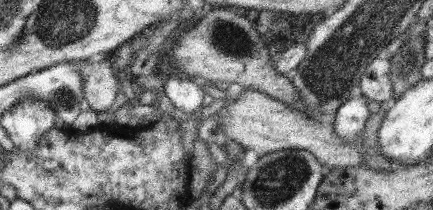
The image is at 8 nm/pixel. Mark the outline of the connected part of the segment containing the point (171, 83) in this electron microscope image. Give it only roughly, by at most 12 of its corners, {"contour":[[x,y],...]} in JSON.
{"contour":[[168,78],[164,95],[174,108],[190,114],[204,94],[195,83]]}

